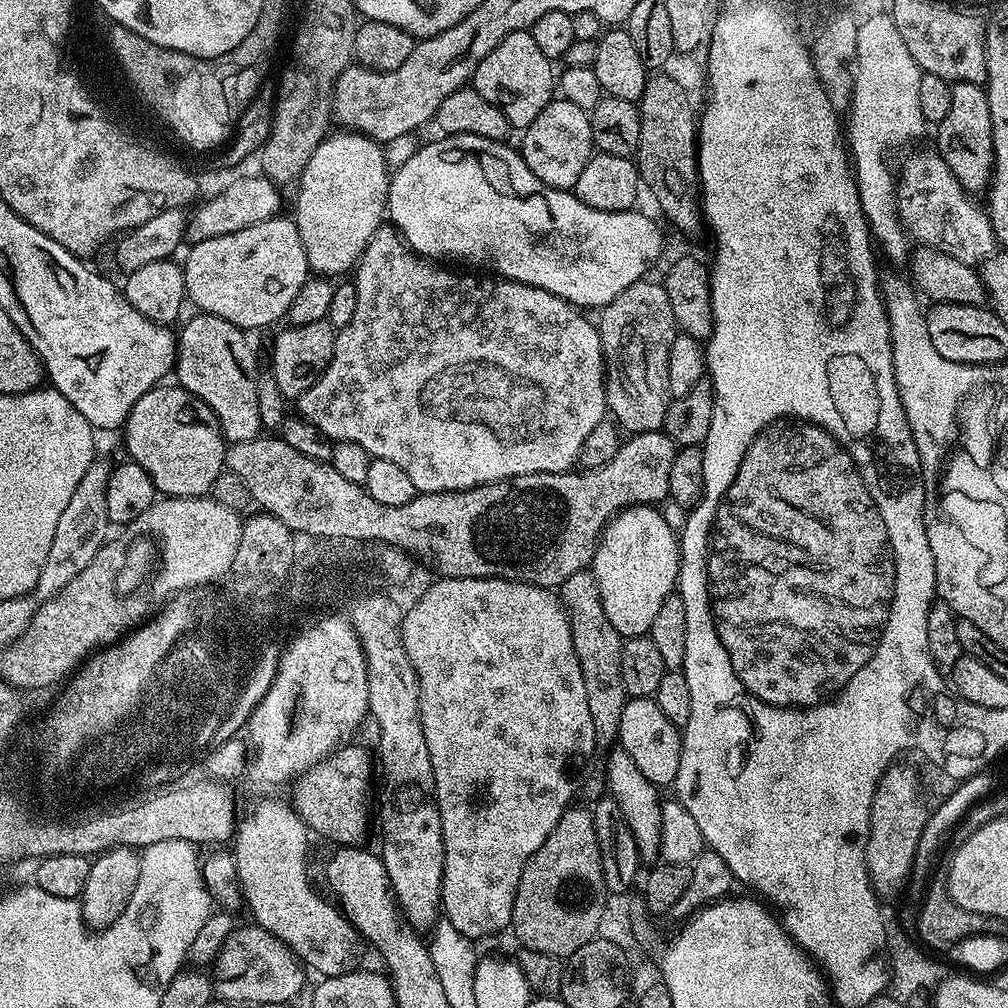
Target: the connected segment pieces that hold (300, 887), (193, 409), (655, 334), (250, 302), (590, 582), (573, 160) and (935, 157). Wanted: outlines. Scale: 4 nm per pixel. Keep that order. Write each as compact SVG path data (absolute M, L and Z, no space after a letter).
M260 800L252 813L239 821L234 857L246 912L258 927L277 936L301 964L313 968L317 977L357 971L366 941L331 899L323 900L312 889L308 881L310 830L295 807L284 800Z
M179 386L152 388L128 412L128 421L124 424L122 435L124 444L128 447L131 463L142 466L146 474L154 482L157 493L165 497L174 496L208 496L214 482L226 468L226 441L218 426L218 418L202 398L190 394Z
M645 278L626 286L626 290L622 290L622 294L614 298L614 302L607 304L599 316L600 344L604 347L604 394L611 419L628 434L661 431L670 403L668 394L670 346L678 335L674 310L670 310L670 298L666 298L663 283L656 281L655 284L651 278Z
M281 214L261 224L246 226L246 230L234 230L234 234L222 234L222 238L206 238L192 244L188 257L182 260L187 299L191 303L193 300L201 313L226 318L226 322L245 330L264 328L275 320L283 321L290 302L294 302L294 294L302 290L310 275L302 234L298 234L295 219L288 217L287 220L286 216Z
M590 570L570 574L570 578L560 584L558 595L568 613L574 638L574 654L578 654L578 666L582 666L582 678L586 682L586 702L590 702L590 714L596 727L596 735L601 741L615 741L620 734L620 715L626 703L622 682L624 640L618 630L610 626L610 618L606 618L602 594L598 590L596 576Z
M554 98L544 107L542 114L538 114L538 118L523 129L522 136L524 141L518 144L518 151L526 166L530 166L530 170L534 170L534 174L552 188L575 189L578 174L582 174L586 162L594 155L589 113L574 106L574 102Z
M929 150L898 168L896 180L896 210L900 224L913 241L942 250L958 262L983 265L998 251L992 221L983 207L976 208L973 197L954 178L950 166L935 151Z

